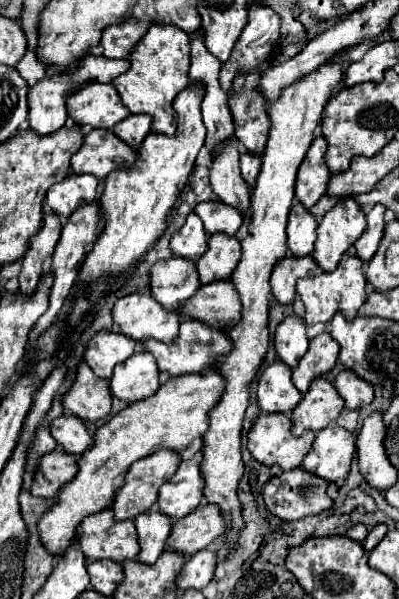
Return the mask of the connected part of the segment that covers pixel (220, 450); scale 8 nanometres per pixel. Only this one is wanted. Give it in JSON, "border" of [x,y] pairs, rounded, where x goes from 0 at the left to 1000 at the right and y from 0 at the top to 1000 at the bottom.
{"border":[[[860,93],[845,100],[805,110],[794,120],[754,130],[744,140],[719,144],[704,160],[674,174],[674,197],[679,217],[669,247],[659,257],[654,287],[644,294],[644,307],[634,314],[634,357],[619,381],[619,397],[604,401],[609,427],[594,447],[579,457],[579,471],[589,474],[604,494],[604,534],[574,548],[574,564],[584,568],[584,588],[559,594],[544,611],[569,634],[564,654],[554,671],[524,688],[524,718],[509,728],[509,771],[504,771],[504,795],[514,798],[514,831],[529,841],[544,841],[559,855],[579,855],[579,881],[584,881],[584,905],[609,878],[604,868],[604,841],[594,835],[594,808],[614,788],[614,775],[604,768],[604,715],[614,684],[624,674],[624,638],[634,634],[639,621],[649,618],[674,571],[669,554],[669,514],[674,514],[674,461],[694,434],[719,424],[719,361],[739,331],[739,294],[744,284],[784,237],[784,220],[805,204],[805,187],[820,167],[835,160],[840,144],[855,134],[855,104]]]}

